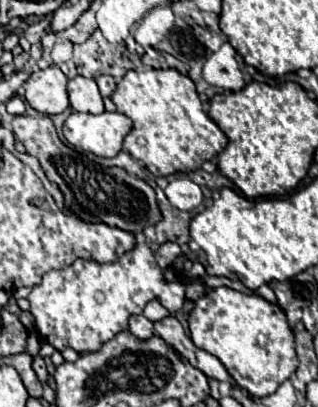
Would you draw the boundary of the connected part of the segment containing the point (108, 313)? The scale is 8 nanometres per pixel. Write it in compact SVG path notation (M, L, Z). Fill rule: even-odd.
M134 233L134 239L136 245L116 263L104 265L78 259L70 267L48 271L42 277L42 283L32 289L28 301L30 313L36 319L36 329L46 343L54 345L58 351L64 347L72 347L78 353L98 351L98 347L110 341L118 331L126 331L128 317L142 313L148 301L160 299L172 315L182 309L186 285L174 281L166 283L164 271L158 267L152 249L146 245L144 233Z

